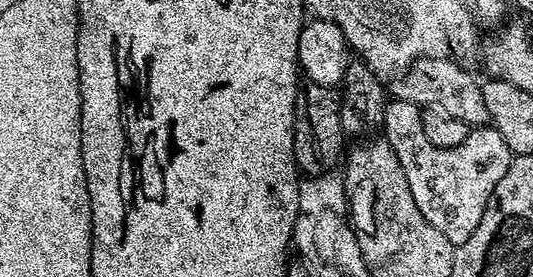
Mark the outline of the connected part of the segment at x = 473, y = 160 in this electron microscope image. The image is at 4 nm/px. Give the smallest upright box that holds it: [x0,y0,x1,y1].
[382,100,514,247]

